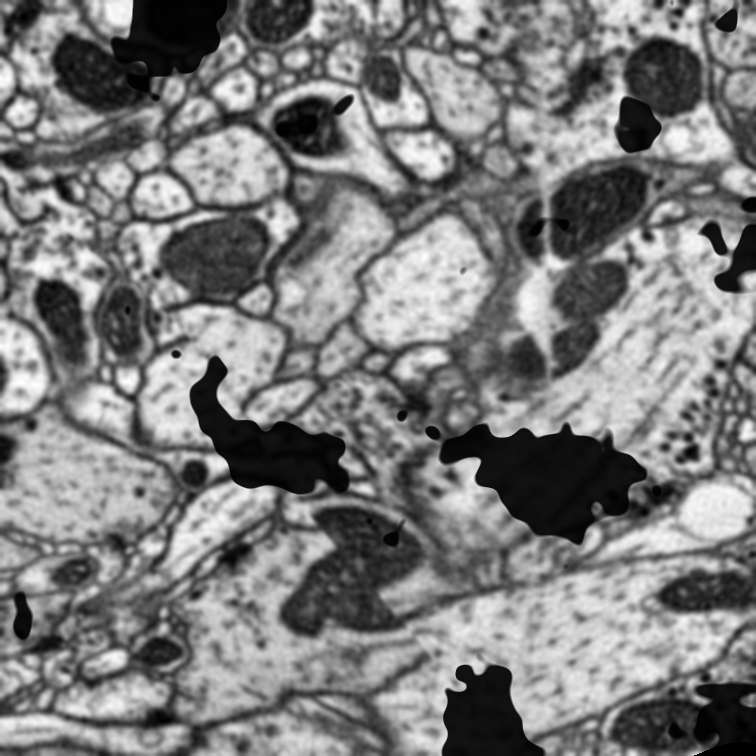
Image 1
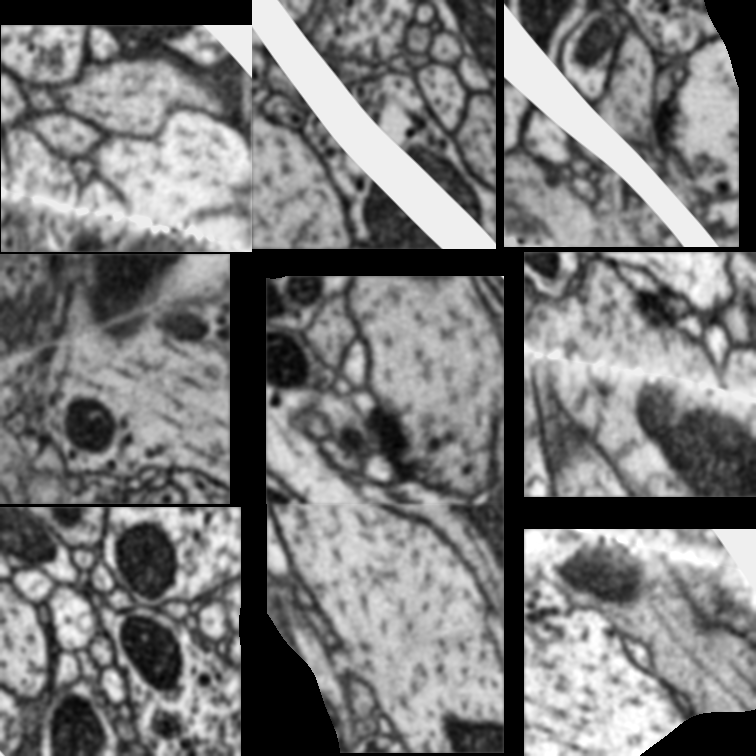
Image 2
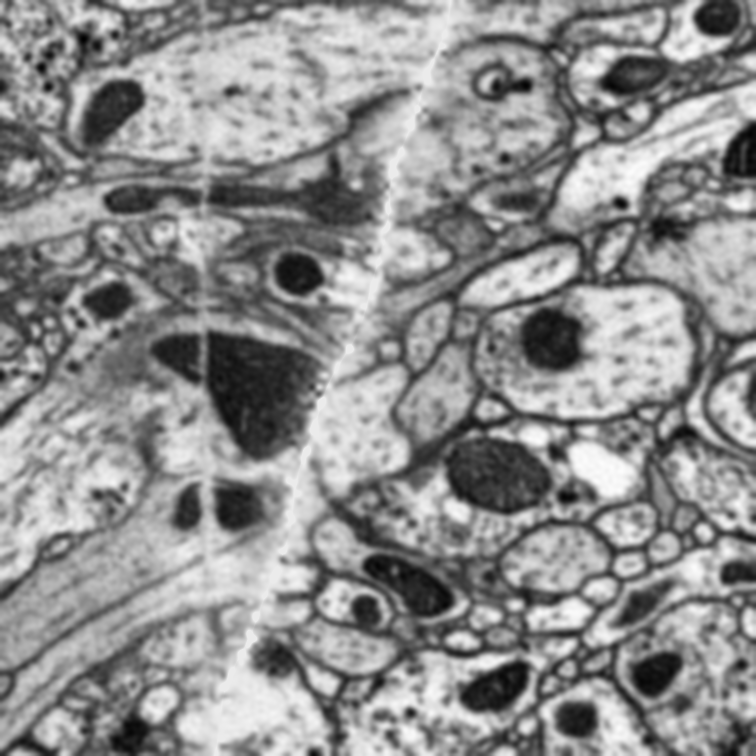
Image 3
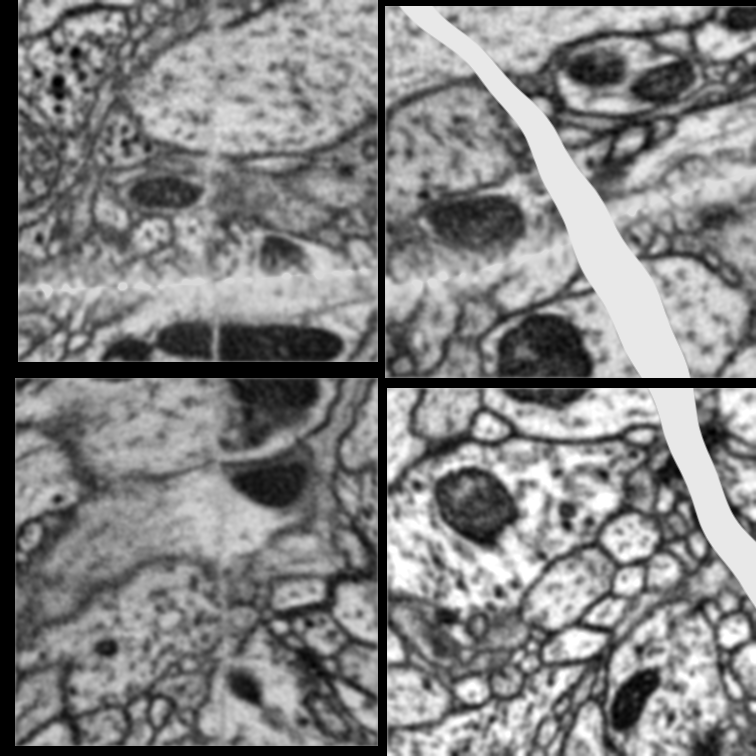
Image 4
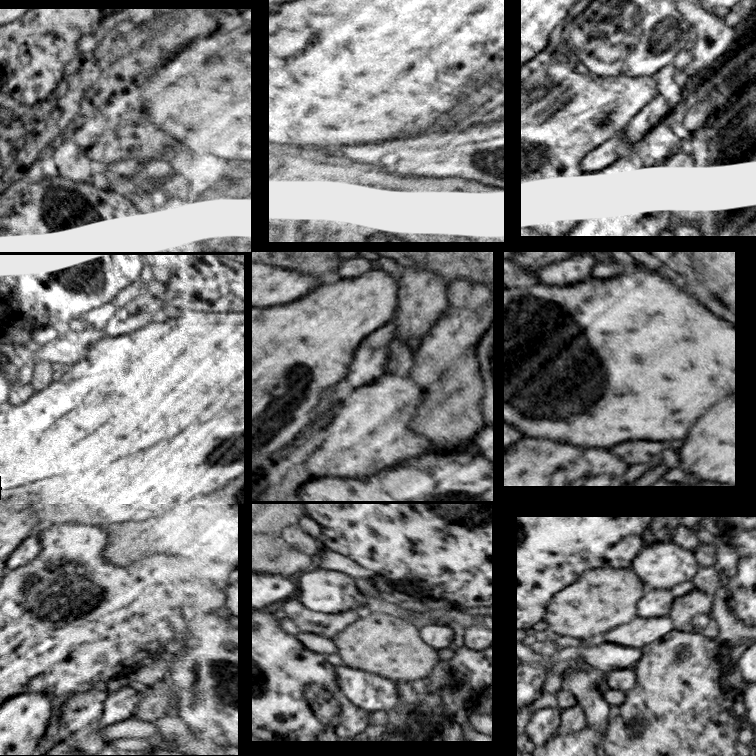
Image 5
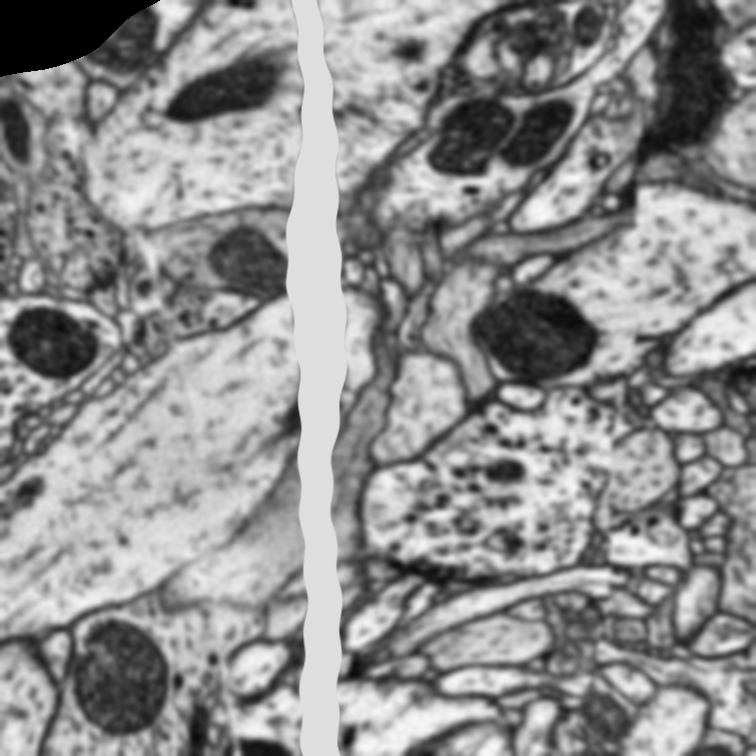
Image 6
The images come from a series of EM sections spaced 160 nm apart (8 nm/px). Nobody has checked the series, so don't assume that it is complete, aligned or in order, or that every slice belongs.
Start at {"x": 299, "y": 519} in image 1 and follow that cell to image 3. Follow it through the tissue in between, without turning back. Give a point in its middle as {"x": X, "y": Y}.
{"x": 412, "y": 255}

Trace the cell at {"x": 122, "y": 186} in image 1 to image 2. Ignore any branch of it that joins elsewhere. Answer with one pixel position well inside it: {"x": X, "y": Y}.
{"x": 446, "y": 46}

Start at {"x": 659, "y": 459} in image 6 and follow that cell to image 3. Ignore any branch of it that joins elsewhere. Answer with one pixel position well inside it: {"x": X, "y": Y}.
{"x": 559, "y": 559}

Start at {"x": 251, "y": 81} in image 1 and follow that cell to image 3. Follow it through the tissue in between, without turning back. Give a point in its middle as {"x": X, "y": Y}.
{"x": 573, "y": 614}

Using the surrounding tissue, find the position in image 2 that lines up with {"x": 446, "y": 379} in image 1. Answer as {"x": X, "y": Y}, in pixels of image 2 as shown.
{"x": 133, "y": 244}

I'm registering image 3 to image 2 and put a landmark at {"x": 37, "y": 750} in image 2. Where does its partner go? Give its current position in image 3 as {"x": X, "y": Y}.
{"x": 429, "y": 548}

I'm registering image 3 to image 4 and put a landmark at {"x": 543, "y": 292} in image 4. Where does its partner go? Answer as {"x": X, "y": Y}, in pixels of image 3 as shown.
{"x": 557, "y": 273}

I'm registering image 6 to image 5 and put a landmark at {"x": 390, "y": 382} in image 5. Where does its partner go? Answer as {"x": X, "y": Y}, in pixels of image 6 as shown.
{"x": 411, "y": 371}

